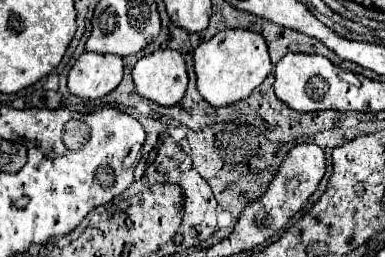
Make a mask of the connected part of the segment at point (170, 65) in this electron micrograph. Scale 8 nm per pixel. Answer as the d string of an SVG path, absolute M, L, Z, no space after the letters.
M160 50L140 58L132 70L136 92L160 106L176 106L188 86L186 64L180 52Z

